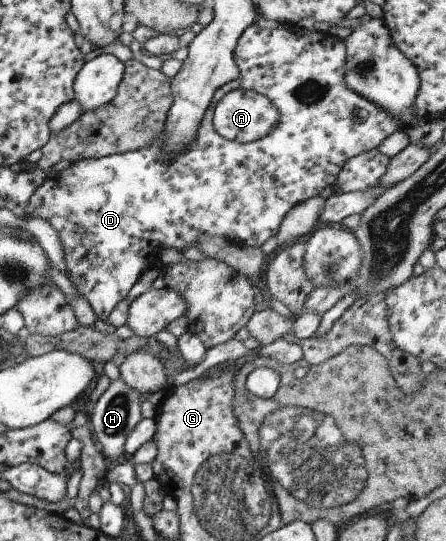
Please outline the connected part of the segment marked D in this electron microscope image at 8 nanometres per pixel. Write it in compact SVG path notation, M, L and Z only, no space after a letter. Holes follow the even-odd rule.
M255 24L249 25L243 29L238 36L235 48L233 49L233 60L237 65L239 74L235 80L220 86L213 95L209 106L205 109L201 119L195 140L188 149L175 159L165 157L162 154L162 134L146 149L123 153L122 155L109 155L99 157L98 159L81 159L71 163L66 169L59 171L45 178L44 181L32 192L32 196L26 202L24 216L27 220L30 216L39 216L47 220L51 228L55 230L57 238L63 249L63 262L65 262L67 274L70 274L70 282L74 285L82 298L87 300L91 310L93 310L98 320L105 320L109 312L115 308L117 302L125 298L127 292L144 270L144 266L153 265L153 260L163 248L175 248L181 252L190 246L196 246L196 240L201 233L223 237L230 244L241 244L247 246L261 246L267 238L275 235L278 231L283 215L294 205L303 202L311 197L317 197L320 190L331 187L334 184L335 176L339 169L345 164L347 159L352 156L365 152L369 149L375 149L380 142L389 136L395 130L400 128L400 122L396 121L391 115L388 115L384 108L378 107L369 99L363 98L359 93L353 92L344 81L344 62L346 59L346 50L343 40L331 35L328 32L295 32L295 30L286 29L265 29L258 28ZM243 89L246 91L255 91L266 96L279 111L277 126L263 138L250 143L241 143L221 138L212 127L212 114L214 106L219 99L229 91Z

